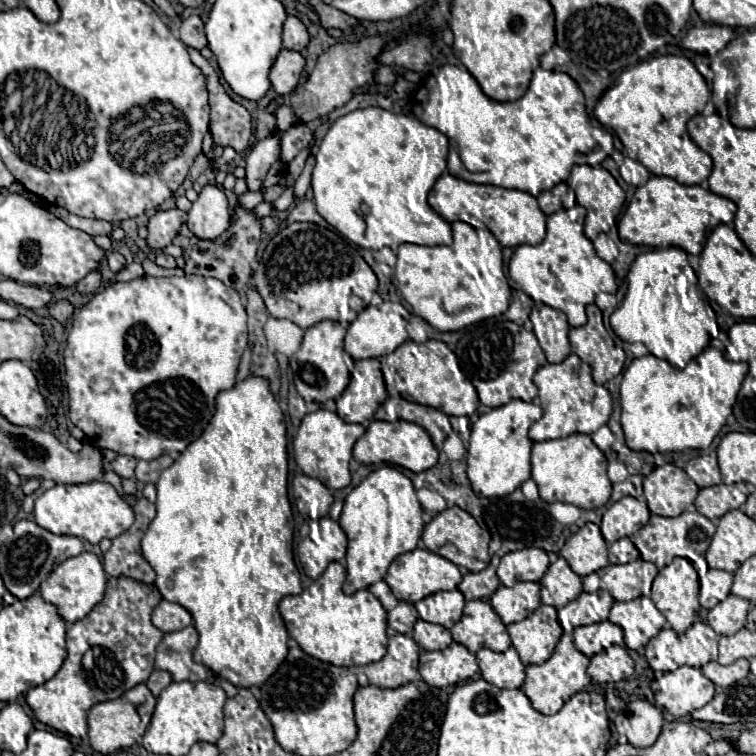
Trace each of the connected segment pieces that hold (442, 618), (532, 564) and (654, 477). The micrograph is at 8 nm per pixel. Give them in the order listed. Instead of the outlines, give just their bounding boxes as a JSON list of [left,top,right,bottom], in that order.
[[416,590,466,628],[498,548,548,586],[644,464,698,516]]

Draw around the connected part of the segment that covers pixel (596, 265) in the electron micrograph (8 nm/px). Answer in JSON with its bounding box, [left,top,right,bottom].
[508,206,616,326]

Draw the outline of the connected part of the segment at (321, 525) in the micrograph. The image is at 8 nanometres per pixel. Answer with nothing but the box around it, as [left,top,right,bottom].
[298,516,346,578]

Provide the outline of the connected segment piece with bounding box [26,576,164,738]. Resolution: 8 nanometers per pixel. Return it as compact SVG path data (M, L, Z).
M128 576L108 578L106 594L94 610L86 618L68 624L68 656L62 668L48 682L28 690L26 702L34 716L66 736L84 738L88 732L86 714L94 704L120 698L126 690L146 682L154 670L156 646L164 638L164 632L158 630L150 618L160 600L162 596L156 586Z

